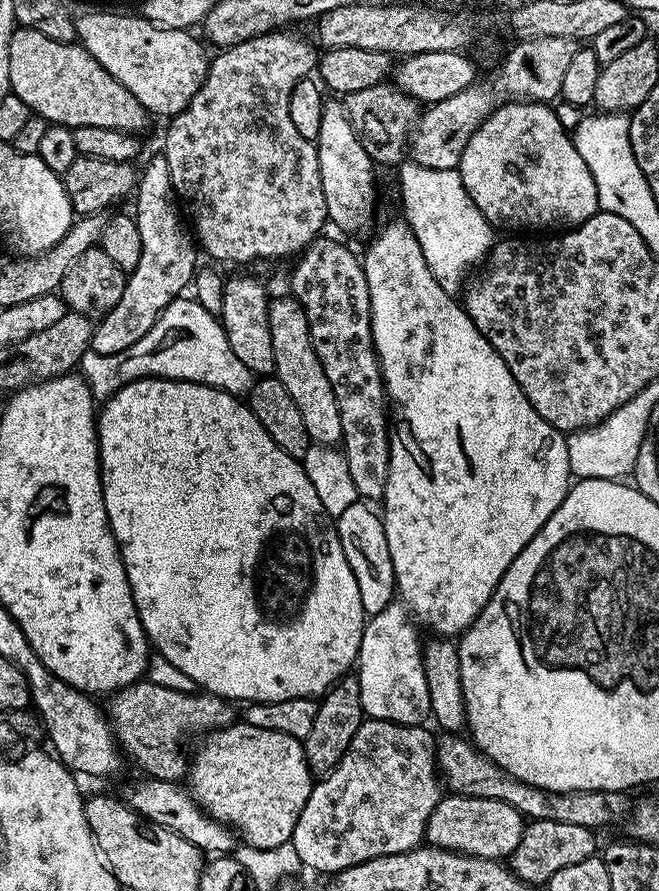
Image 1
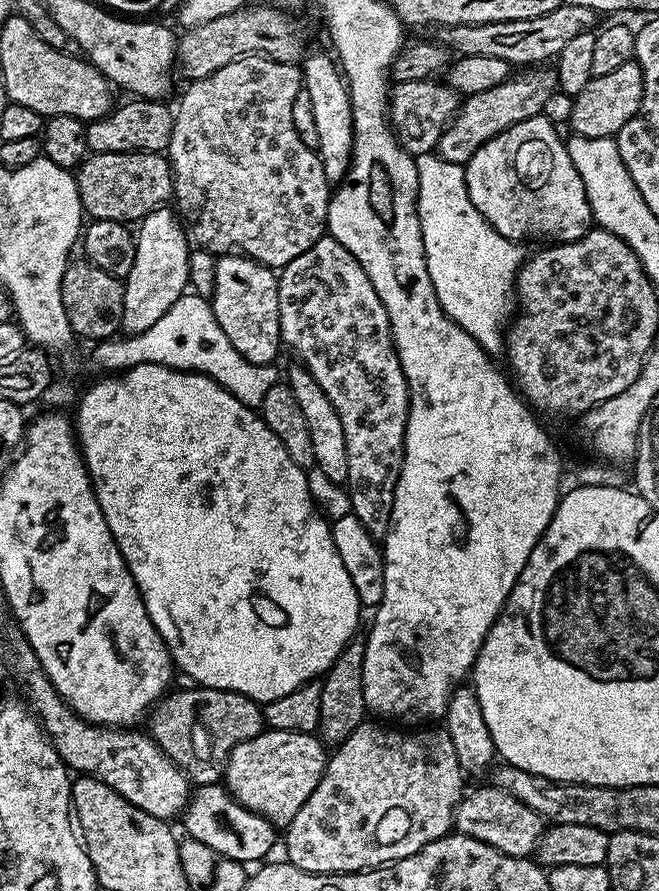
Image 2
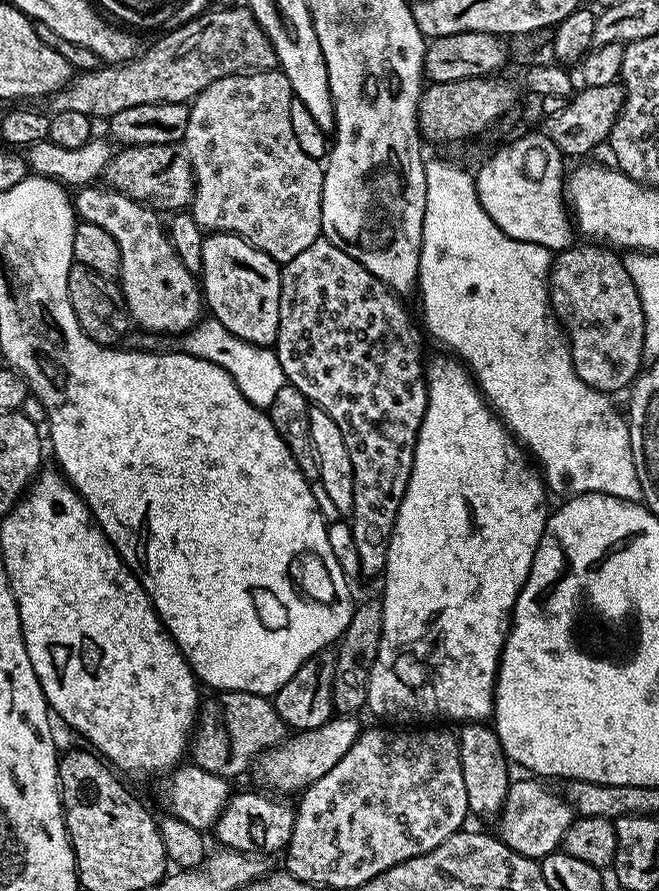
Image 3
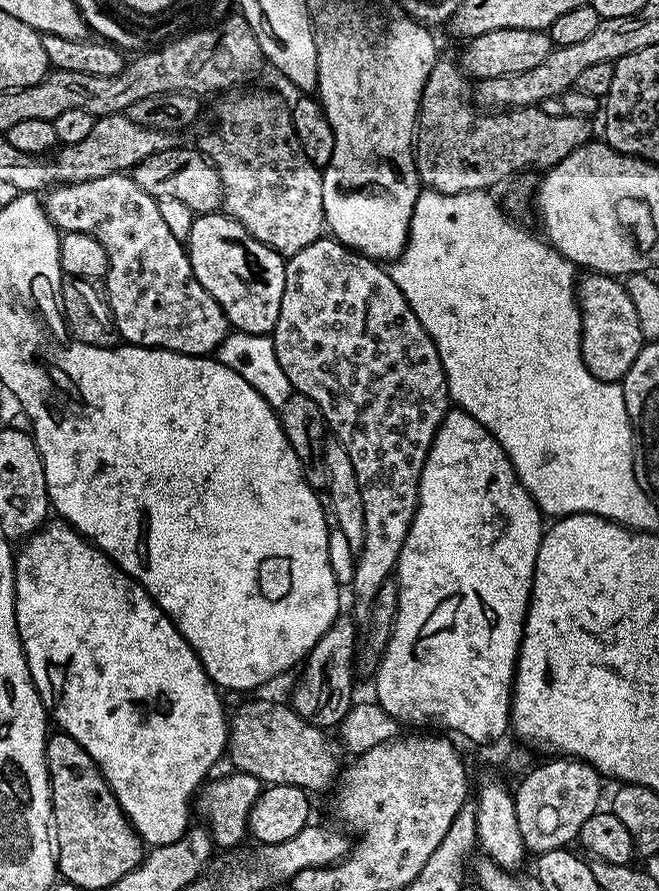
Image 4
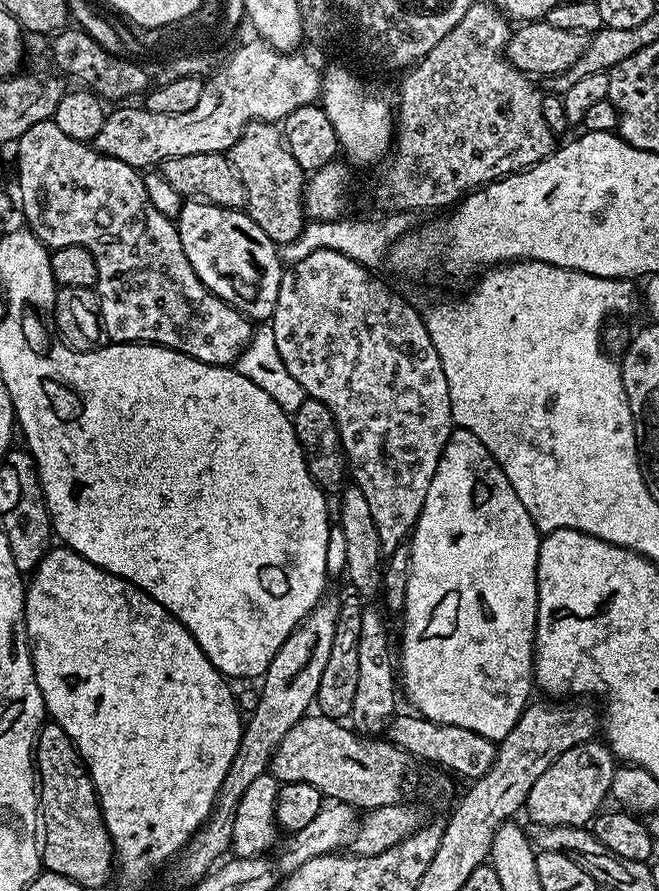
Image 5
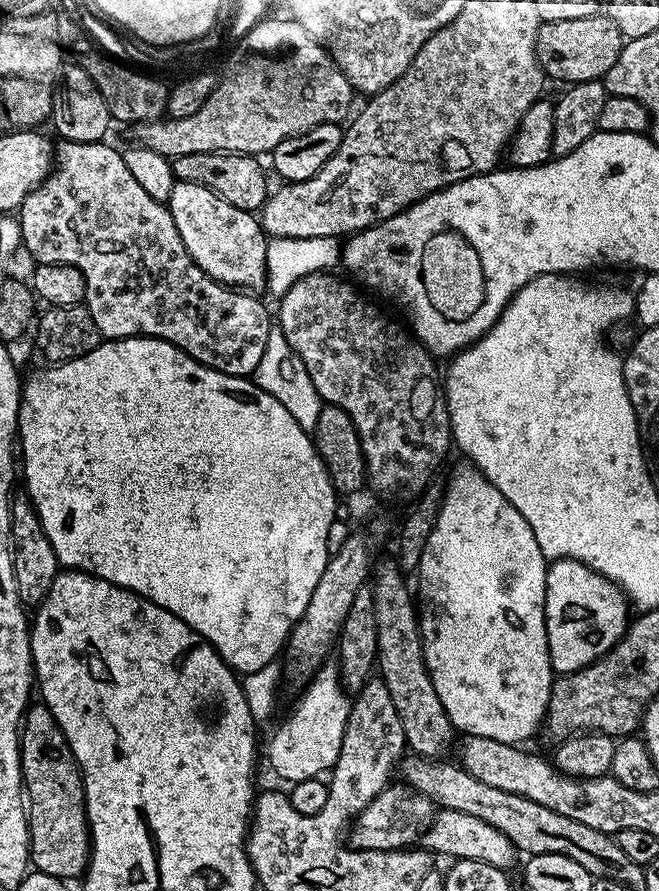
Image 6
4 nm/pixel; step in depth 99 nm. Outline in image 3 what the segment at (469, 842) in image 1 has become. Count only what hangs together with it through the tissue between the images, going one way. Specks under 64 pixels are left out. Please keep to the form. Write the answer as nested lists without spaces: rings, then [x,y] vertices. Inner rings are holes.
[[[540,778],[513,779],[508,786],[504,809],[500,812],[498,835],[510,850],[531,860],[541,861],[545,856],[557,851],[563,843],[566,830],[572,825],[574,813],[571,804],[559,791],[547,788]]]

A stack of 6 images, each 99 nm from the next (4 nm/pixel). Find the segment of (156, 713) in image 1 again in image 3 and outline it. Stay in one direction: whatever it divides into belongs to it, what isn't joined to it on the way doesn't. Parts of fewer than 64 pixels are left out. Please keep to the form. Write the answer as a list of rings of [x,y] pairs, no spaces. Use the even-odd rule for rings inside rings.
[[[221,692],[215,698],[201,703],[190,740],[191,759],[202,770],[225,778],[240,776],[259,761],[263,752],[284,743],[286,725],[269,697],[249,692]]]

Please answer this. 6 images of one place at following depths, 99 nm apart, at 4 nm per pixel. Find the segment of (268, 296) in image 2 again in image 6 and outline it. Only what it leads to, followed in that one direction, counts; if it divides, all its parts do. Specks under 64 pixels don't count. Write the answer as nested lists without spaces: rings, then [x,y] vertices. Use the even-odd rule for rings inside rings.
[[[181,180],[176,181],[167,206],[190,258],[194,258],[197,266],[210,274],[210,278],[237,290],[265,287],[269,237],[253,213],[230,206],[230,202],[218,198],[218,194],[214,194],[214,190],[206,190],[206,186],[194,186],[194,182]]]

